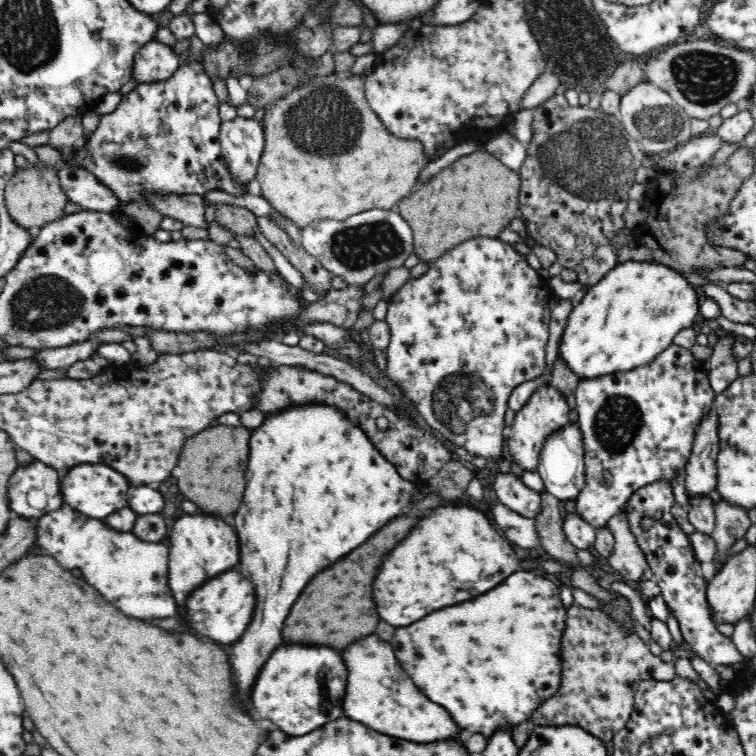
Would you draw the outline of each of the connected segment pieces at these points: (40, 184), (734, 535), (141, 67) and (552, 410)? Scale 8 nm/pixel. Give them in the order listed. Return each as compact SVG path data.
M41 162L37 165L29 163L26 168L14 172L14 176L7 182L4 200L7 211L16 224L27 230L37 231L50 221L55 221L64 215L68 197L61 189L57 172L58 170Z
M724 499L716 502L715 505L715 526L712 530L711 538L715 540L716 552L720 556L718 561L722 566L723 562L729 558L726 555L733 544L745 538L747 530L752 528L750 519L748 519L748 510L728 504Z
M153 38L138 50L133 62L132 77L139 85L168 80L178 70L182 59L172 47Z
M549 382L540 384L538 388L530 394L530 400L526 400L526 405L514 415L514 422L510 428L506 444L506 456L510 456L510 460L514 460L522 470L537 470L540 460L540 452L548 435L562 430L570 421L568 415L571 410L566 401L566 396L561 393Z

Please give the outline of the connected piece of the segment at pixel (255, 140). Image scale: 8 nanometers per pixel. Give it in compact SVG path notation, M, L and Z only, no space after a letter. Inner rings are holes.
M237 116L220 124L221 151L235 184L239 186L248 186L256 178L265 143L261 122Z

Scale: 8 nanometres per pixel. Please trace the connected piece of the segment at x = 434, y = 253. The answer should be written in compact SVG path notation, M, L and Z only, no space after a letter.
M479 148L443 168L427 183L418 184L414 191L396 206L413 230L413 253L420 261L429 263L465 240L477 236L498 238L500 232L509 227L512 218L518 216L520 183L518 171L506 168L487 150Z

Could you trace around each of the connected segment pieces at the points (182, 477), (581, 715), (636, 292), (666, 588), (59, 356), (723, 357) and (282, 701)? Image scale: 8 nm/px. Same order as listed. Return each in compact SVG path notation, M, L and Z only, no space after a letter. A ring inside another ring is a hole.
M214 423L210 428L191 436L182 447L174 476L180 492L196 503L199 512L230 518L244 496L244 474L249 461L249 438L251 430L246 427L229 427Z
M574 602L567 607L566 630L562 635L560 648L562 657L562 682L560 688L550 700L544 700L534 710L532 722L536 726L564 726L570 724L590 732L592 736L608 742L615 733L620 732L633 714L634 699L641 680L672 680L676 678L674 661L666 662L655 656L638 635L625 632L619 622L600 609L589 609Z
M629 260L628 262L624 262L624 264L618 264L616 268L612 268L610 272L602 277L602 280L600 280L598 284L587 288L584 298L582 298L579 303L575 304L573 312L570 312L569 320L567 321L566 328L562 334L562 340L560 340L559 356L561 356L565 365L577 376L577 378L594 378L594 376L609 375L614 372L626 372L644 366L644 364L650 364L651 360L654 360L656 356L660 355L673 344L674 338L681 332L681 330L688 327L697 327L694 324L694 319L700 314L699 302L701 296L700 290L690 285L683 274L674 271L672 267L666 266L661 262Z
M658 480L654 484L646 484L638 488L630 500L626 502L624 513L628 515L630 532L636 535L638 544L646 556L647 565L655 575L656 583L660 587L669 610L679 622L679 628L686 642L687 648L704 659L707 664L716 666L732 666L745 662L745 658L738 652L731 637L725 637L718 629L711 615L711 610L706 598L707 581L702 575L700 563L694 557L688 536L678 526L672 516L671 508L674 506L674 493L670 482ZM649 516L653 520L650 528L640 525L640 520Z
M90 340L70 347L37 351L33 362L39 364L43 370L67 370L78 360L86 360L96 354L100 344L102 343Z
M720 333L719 341L712 346L712 355L708 360L710 386L716 394L726 390L738 374L738 359L734 357L734 346L732 344L734 334Z
M318 645L282 646L280 650L276 648L270 660L262 664L252 688L252 704L260 718L272 722L270 726L290 736L302 736L342 716L344 690L346 690L346 666L342 662L340 650Z

